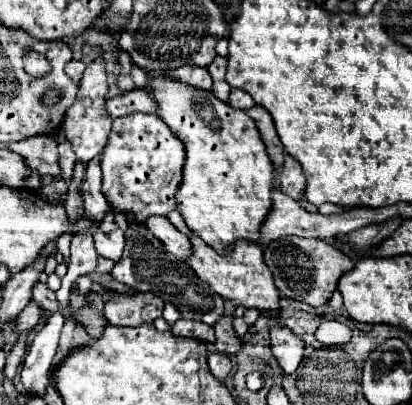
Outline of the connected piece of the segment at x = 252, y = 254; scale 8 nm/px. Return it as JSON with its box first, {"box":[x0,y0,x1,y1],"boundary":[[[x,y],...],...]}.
{"box":[186,235,280,317],"boundary":[[[198,235],[190,237],[194,255],[186,259],[186,263],[192,267],[192,271],[198,275],[198,279],[206,281],[216,295],[222,299],[228,299],[234,303],[234,307],[244,307],[244,309],[256,309],[258,313],[268,313],[270,317],[278,317],[280,311],[280,293],[274,285],[274,277],[270,269],[266,267],[262,259],[262,249],[260,245],[248,243],[248,241],[238,241],[234,249],[228,255],[218,255],[214,253],[212,247],[202,243]]]}

